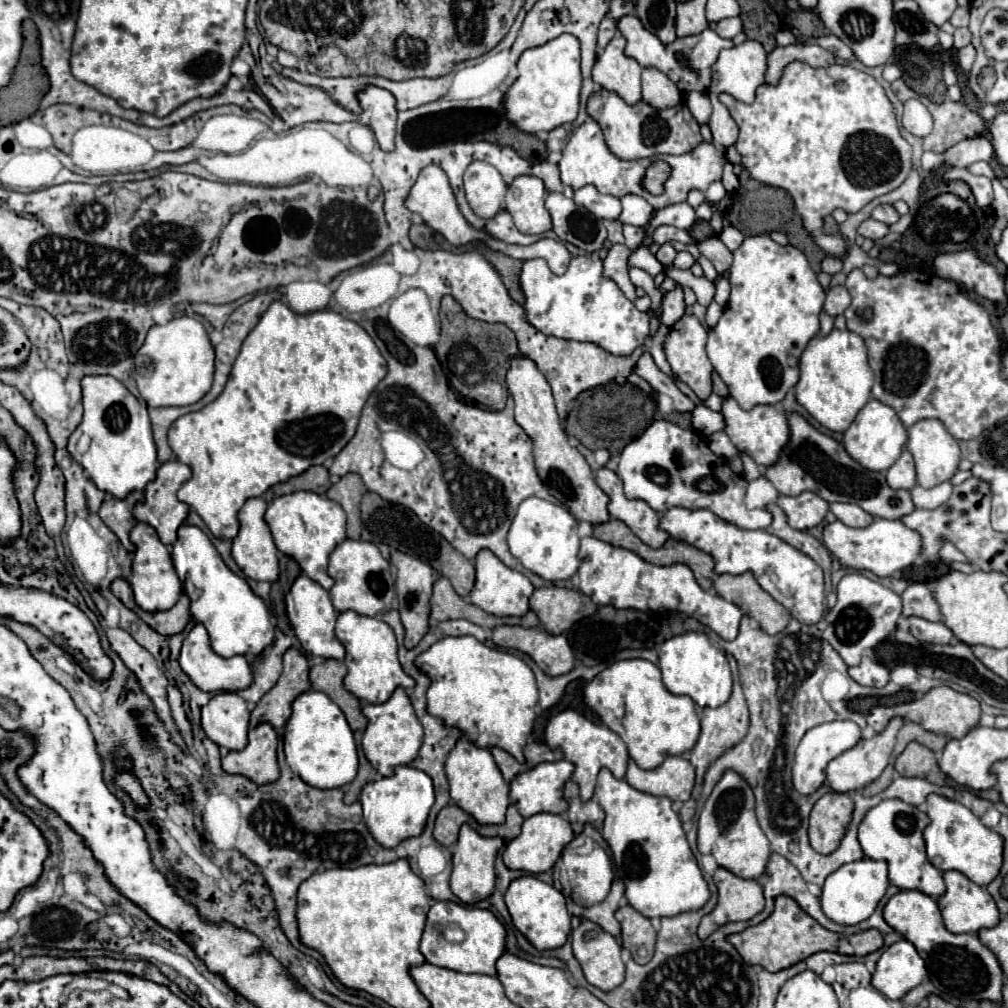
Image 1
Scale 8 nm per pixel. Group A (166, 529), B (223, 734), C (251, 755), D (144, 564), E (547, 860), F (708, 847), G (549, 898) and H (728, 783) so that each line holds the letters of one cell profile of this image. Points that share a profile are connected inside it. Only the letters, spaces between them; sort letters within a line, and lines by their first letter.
A
B
C
D
E
F H
G

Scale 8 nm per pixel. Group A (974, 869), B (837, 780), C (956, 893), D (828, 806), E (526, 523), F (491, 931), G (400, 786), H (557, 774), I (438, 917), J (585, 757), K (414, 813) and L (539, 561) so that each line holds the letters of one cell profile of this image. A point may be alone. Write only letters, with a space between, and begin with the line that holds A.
A
B
C
D
E L
F I
G K
H
J

